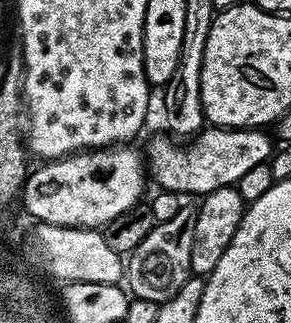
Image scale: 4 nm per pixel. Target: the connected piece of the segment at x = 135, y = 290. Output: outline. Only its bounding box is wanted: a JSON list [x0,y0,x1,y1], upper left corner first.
[124,204,197,304]

